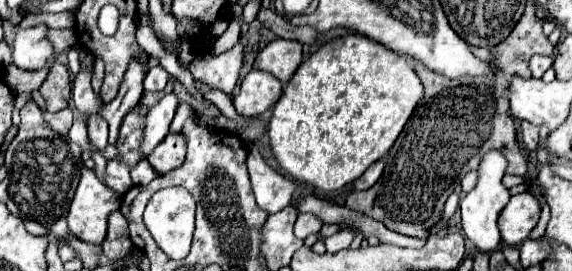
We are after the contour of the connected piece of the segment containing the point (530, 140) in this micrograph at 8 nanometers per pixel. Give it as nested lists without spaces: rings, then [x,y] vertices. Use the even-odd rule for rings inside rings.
[[[522,121],[522,139],[524,139],[524,147],[528,151],[536,149],[538,147],[538,127]]]

